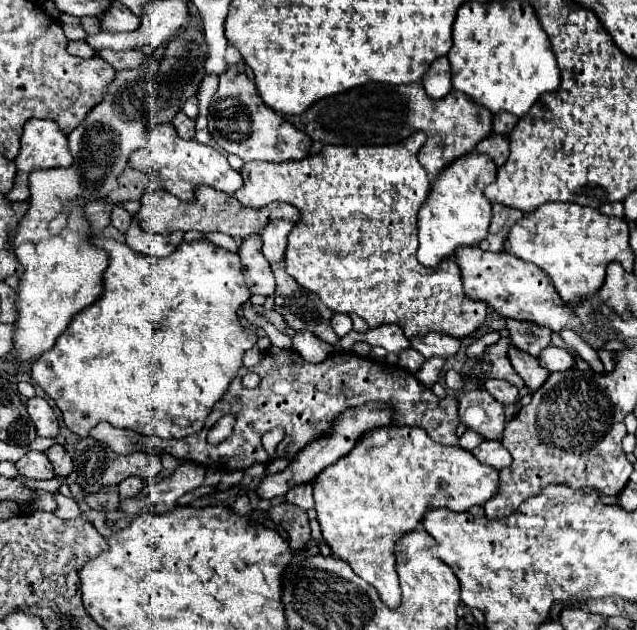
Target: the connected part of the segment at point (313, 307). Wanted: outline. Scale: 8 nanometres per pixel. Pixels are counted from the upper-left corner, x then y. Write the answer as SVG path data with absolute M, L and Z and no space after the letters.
M284 261L272 263L272 271L276 275L276 311L284 317L284 321L292 327L292 329L306 329L316 333L322 341L336 345L340 341L340 337L332 331L330 327L330 317L332 311L328 307L324 307L324 303L310 291L306 291L304 297L304 289L296 283L296 279L292 279L286 269L284 269Z

